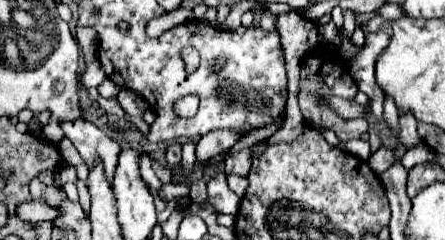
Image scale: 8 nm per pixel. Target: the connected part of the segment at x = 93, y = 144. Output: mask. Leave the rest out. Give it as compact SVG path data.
M83 118L61 122L61 130L73 142L73 146L79 150L79 154L85 158L87 164L93 162L93 154L101 156L107 178L111 182L113 170L117 166L117 154L119 154L121 146L115 140L111 140L101 128L97 128L95 124L87 122Z

